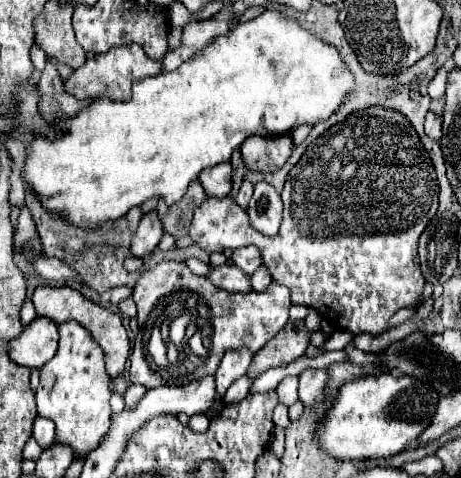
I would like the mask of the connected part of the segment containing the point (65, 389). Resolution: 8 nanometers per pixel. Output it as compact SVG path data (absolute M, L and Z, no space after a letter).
M79 322L59 326L59 350L41 368L41 384L37 388L37 412L55 422L55 442L71 446L79 456L95 450L111 424L111 378L105 372L103 350L93 340L91 332Z

